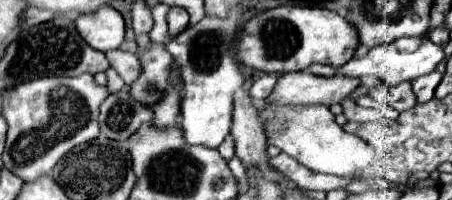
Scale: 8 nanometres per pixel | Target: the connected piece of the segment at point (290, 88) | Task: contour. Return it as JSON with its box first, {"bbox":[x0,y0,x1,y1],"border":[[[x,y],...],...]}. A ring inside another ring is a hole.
{"bbox":[268,70,362,104],"border":[[[308,70],[282,74],[268,100],[282,104],[340,104],[344,96],[350,96],[362,84],[360,78],[334,74],[332,78],[316,76]]]}

